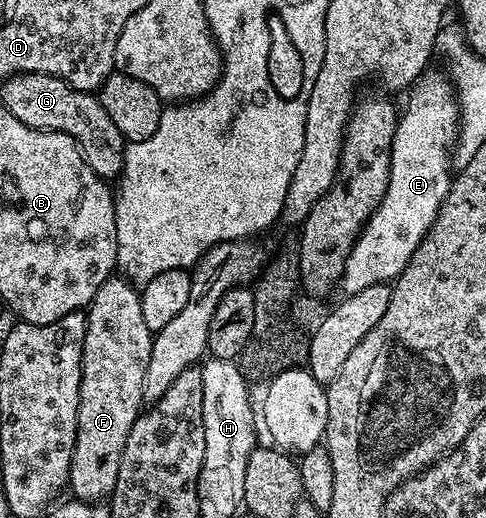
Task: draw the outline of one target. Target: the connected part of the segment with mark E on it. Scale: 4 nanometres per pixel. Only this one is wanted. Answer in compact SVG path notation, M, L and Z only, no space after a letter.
M424 74L415 81L410 89L411 97L407 100L407 109L399 112L399 125L393 134L391 147L391 169L389 170L389 186L385 190L385 198L381 198L381 206L367 220L367 225L355 239L353 250L345 262L341 288L350 294L360 292L374 284L385 284L399 279L405 266L413 258L417 246L425 238L425 234L433 226L441 206L451 189L453 179L452 149L459 133L460 113L456 100L456 91L448 77Z

